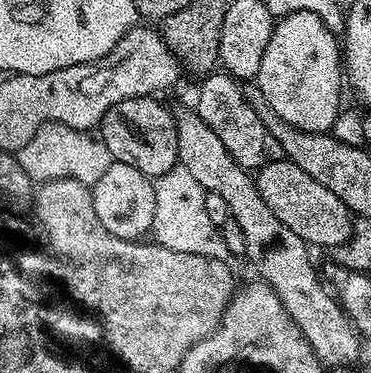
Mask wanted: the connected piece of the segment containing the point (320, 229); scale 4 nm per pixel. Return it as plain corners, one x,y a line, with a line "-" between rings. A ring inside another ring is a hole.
287,160
271,162
255,171
256,187
258,192
262,192
262,200
270,207
270,212
290,228
290,232
295,232
297,236
302,236
302,240
308,243
309,247
327,246
333,248
345,245
349,237
352,236
354,215
352,211
334,196
314,176
306,176
298,164

